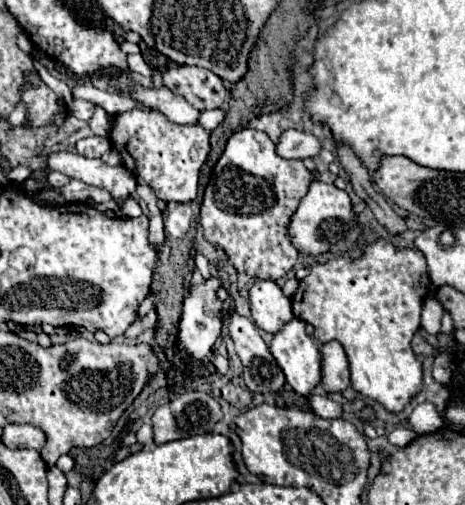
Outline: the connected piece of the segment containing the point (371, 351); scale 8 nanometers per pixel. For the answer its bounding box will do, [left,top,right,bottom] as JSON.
[292,238,430,412]

